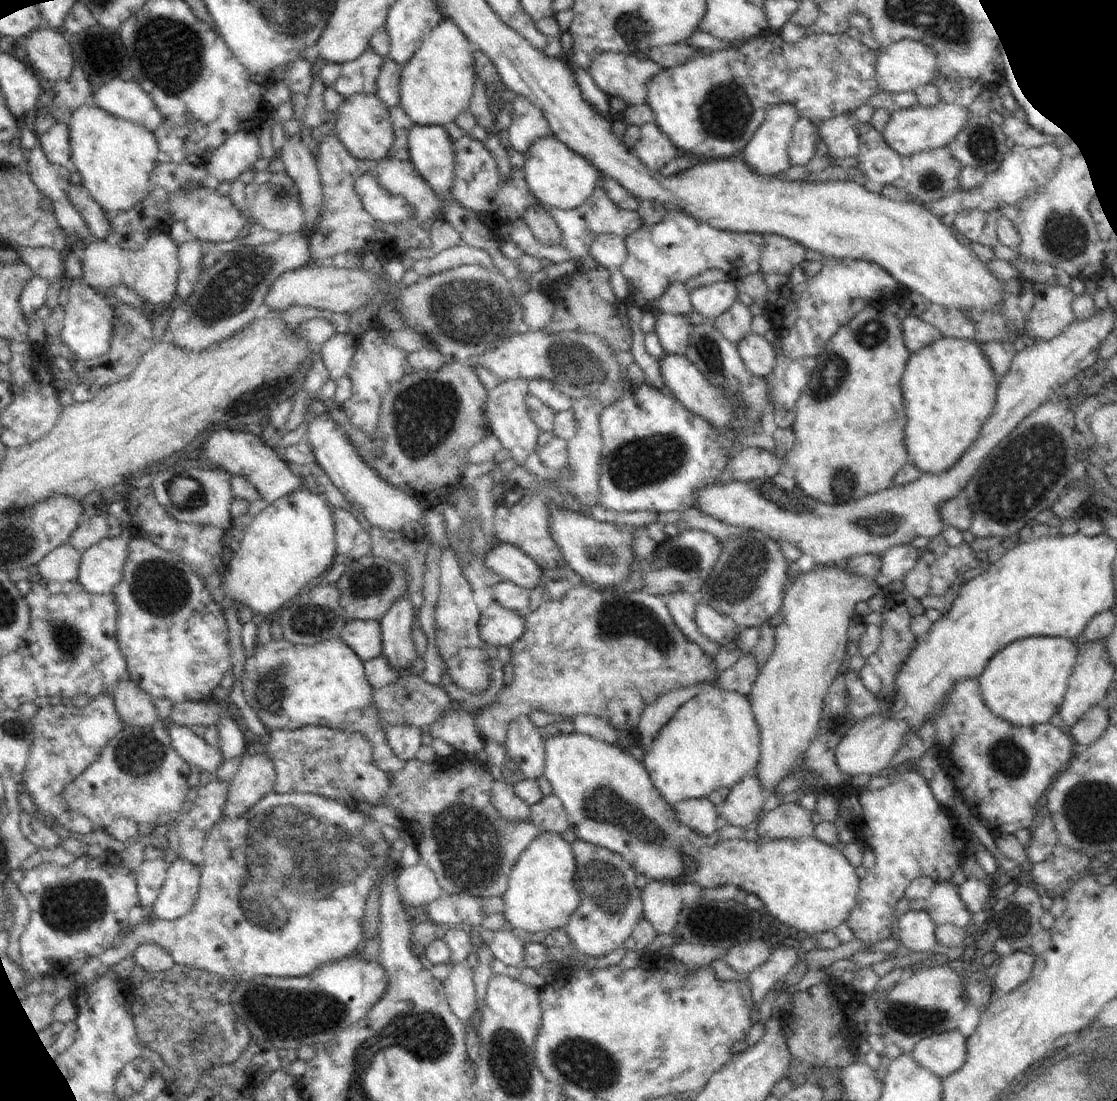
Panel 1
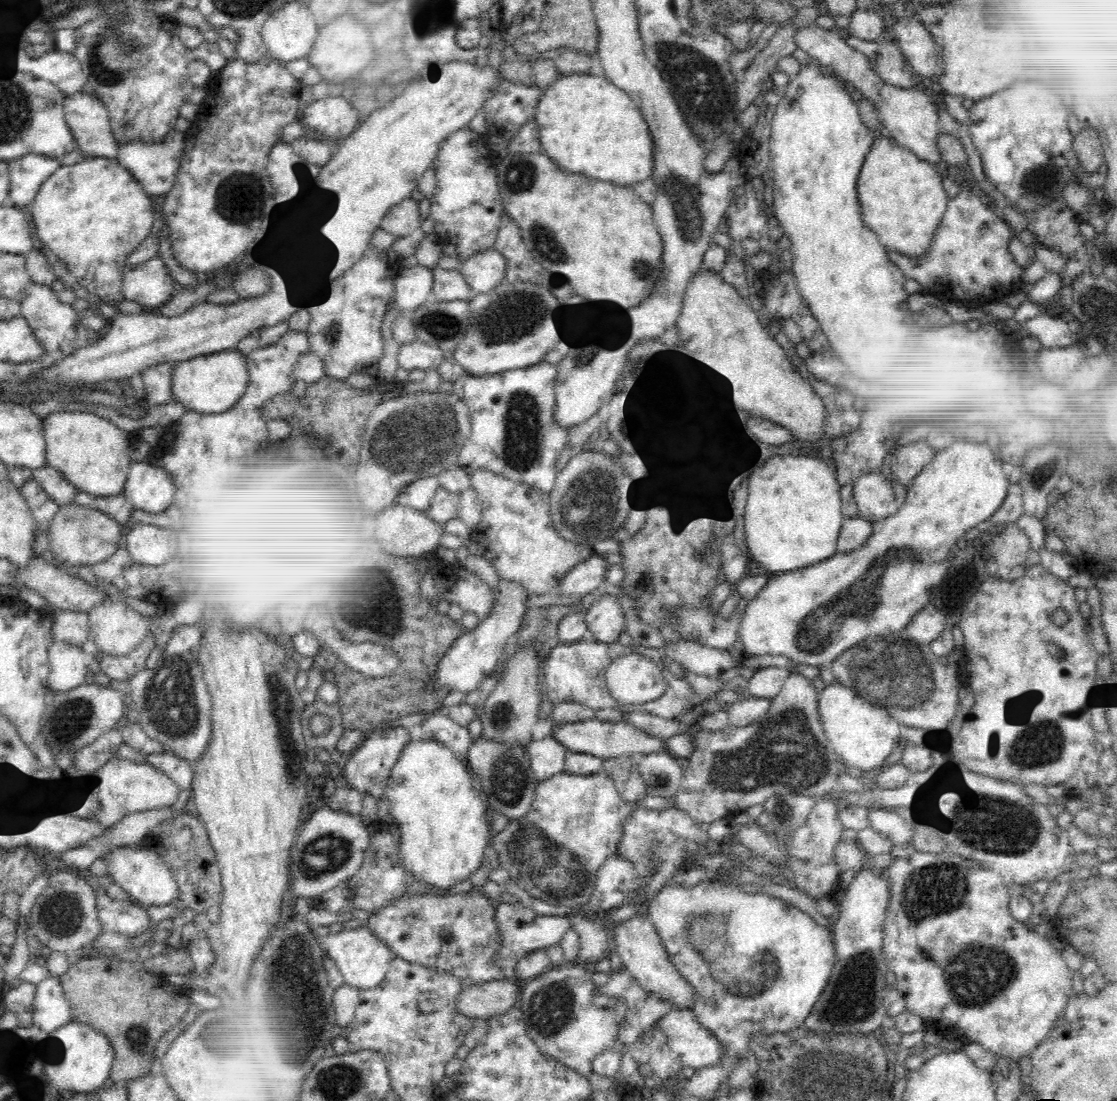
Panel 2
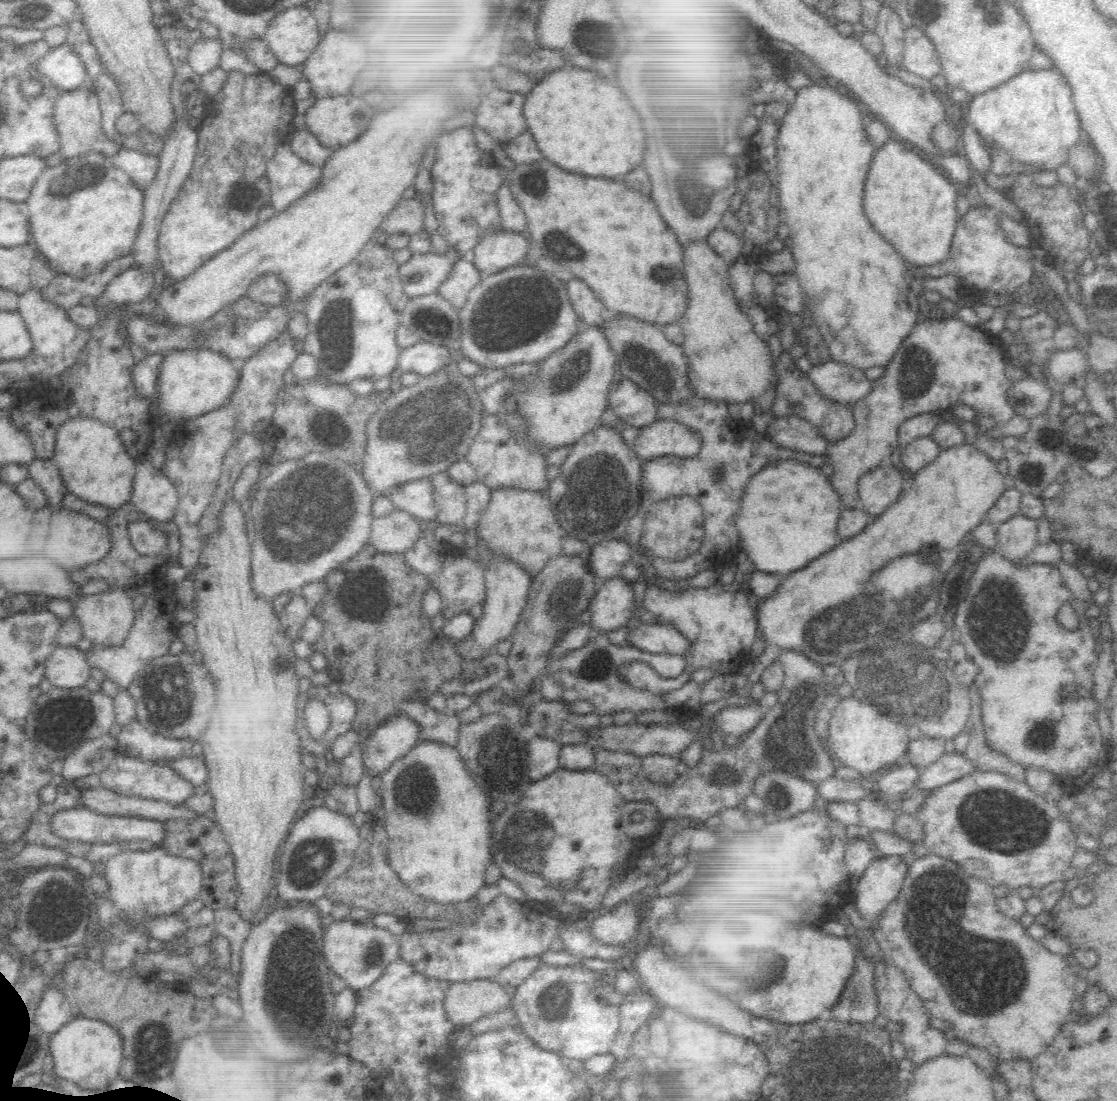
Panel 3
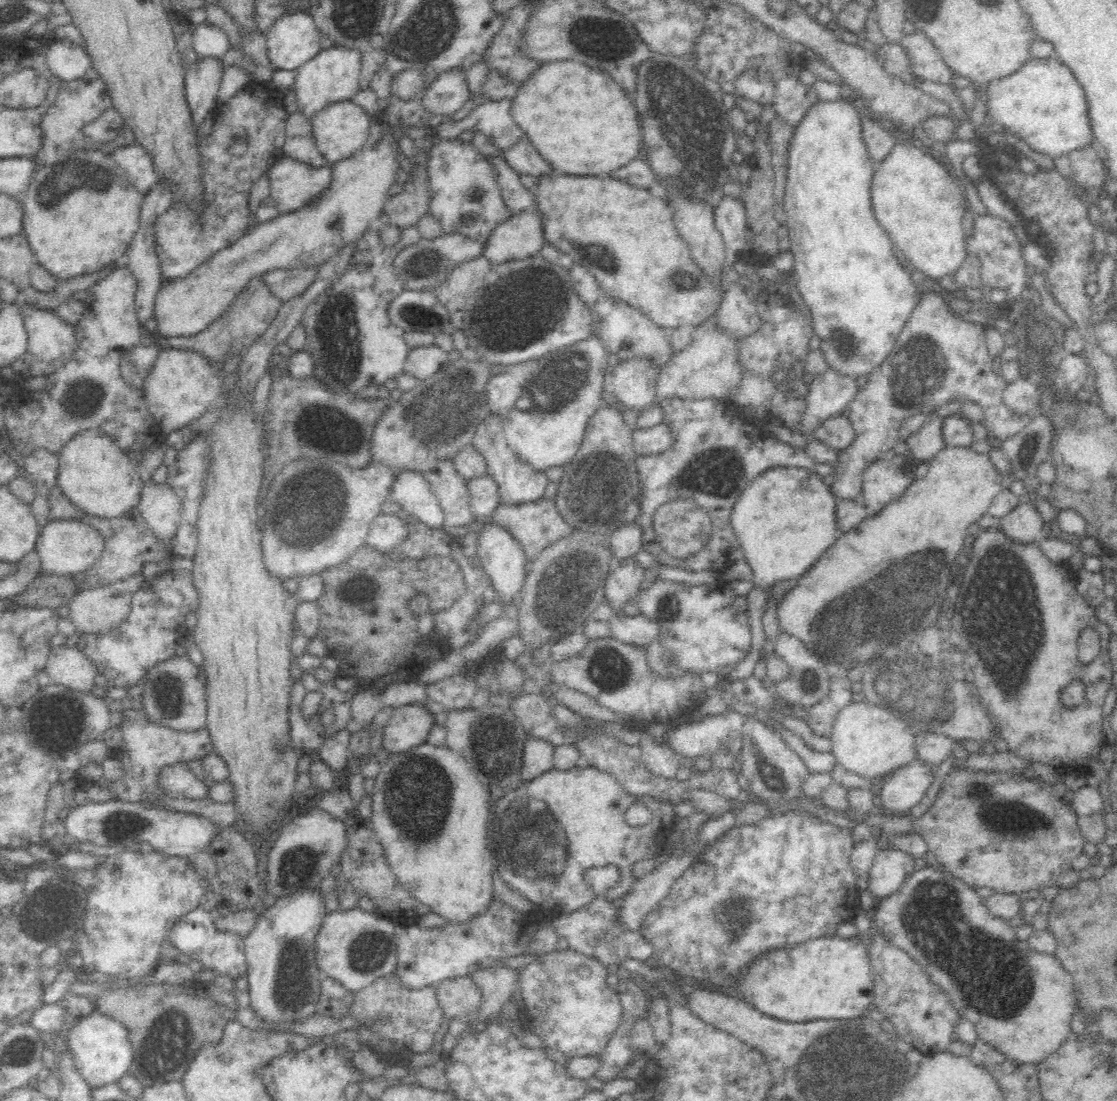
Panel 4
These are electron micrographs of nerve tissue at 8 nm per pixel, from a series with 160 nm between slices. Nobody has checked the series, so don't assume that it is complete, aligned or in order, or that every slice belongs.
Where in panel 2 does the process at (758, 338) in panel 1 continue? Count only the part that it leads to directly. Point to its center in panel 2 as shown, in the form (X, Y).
(486, 269)

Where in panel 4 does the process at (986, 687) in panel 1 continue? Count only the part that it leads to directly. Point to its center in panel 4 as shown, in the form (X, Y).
(921, 206)

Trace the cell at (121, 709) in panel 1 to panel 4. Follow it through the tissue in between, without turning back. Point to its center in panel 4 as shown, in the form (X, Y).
(458, 997)

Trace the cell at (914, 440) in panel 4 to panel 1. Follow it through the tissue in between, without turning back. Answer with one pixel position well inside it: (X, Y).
(790, 821)

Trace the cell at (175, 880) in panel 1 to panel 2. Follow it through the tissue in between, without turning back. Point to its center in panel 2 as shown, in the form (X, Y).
(691, 1045)

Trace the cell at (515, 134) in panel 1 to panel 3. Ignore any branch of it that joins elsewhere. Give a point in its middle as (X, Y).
(144, 373)

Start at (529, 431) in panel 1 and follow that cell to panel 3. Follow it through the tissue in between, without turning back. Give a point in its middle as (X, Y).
(393, 534)

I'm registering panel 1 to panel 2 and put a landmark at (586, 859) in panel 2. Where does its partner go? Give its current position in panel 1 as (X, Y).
(297, 716)

